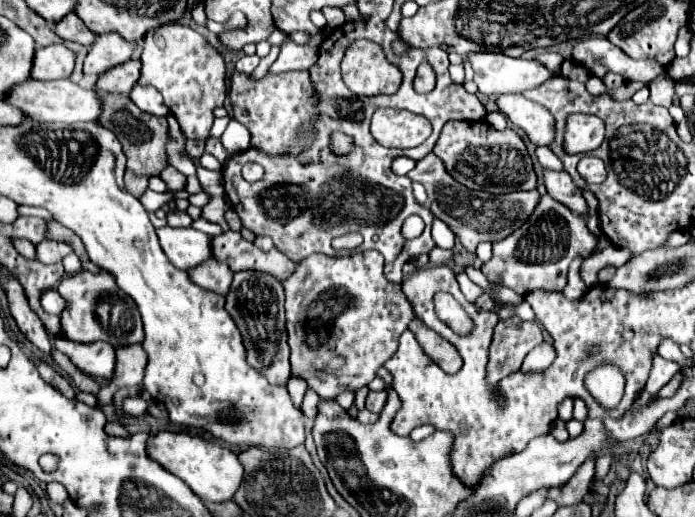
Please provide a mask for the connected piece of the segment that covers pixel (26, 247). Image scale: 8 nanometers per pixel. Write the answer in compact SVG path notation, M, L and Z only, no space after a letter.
M15 239L15 245L17 245L17 251L21 251L25 257L29 259L37 259L37 251L35 251L35 245L27 239Z

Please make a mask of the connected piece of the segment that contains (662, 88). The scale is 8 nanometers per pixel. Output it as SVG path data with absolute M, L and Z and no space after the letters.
M661 73L659 77L655 77L651 83L649 83L649 91L651 91L651 101L661 105L661 107L669 107L673 103L673 85L675 81L667 75L667 73Z

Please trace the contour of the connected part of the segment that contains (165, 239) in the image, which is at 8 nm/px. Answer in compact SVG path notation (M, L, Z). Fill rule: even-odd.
M167 225L157 229L157 237L161 241L161 249L177 269L189 271L213 257L211 237L193 227L175 229Z

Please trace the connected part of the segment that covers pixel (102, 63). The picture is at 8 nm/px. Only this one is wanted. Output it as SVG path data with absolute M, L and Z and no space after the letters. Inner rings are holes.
M99 35L97 41L89 47L89 55L85 57L83 73L103 75L105 71L129 61L135 45L129 45L123 37L117 35Z

